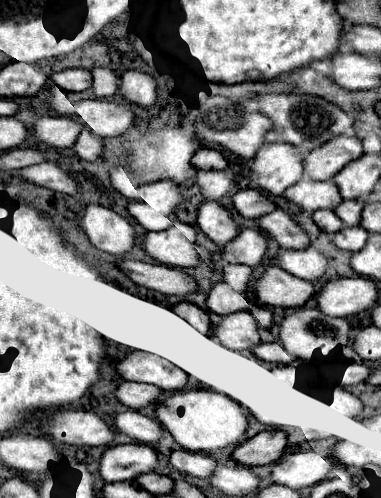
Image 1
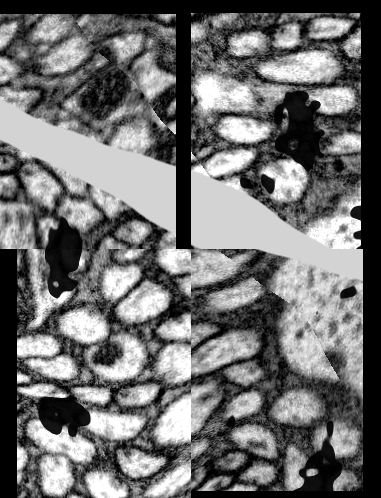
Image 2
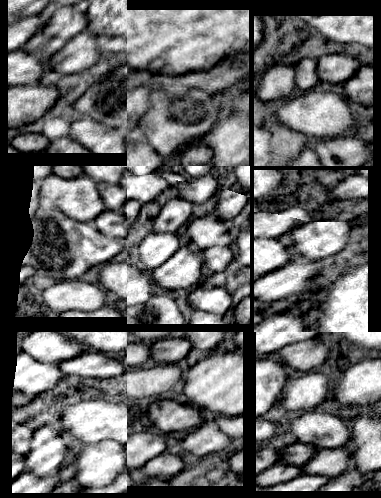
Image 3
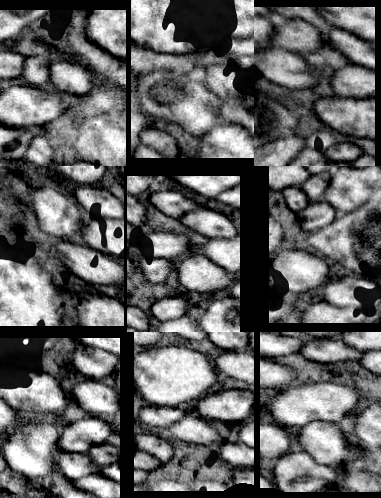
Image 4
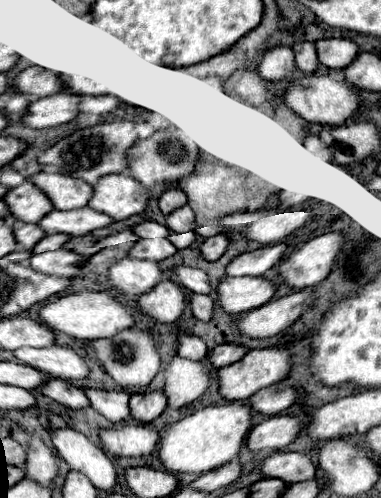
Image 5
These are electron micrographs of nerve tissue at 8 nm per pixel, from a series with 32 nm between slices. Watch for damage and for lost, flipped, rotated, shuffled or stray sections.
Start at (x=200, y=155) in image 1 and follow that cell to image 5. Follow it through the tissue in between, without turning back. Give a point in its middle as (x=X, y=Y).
(x=174, y=199)

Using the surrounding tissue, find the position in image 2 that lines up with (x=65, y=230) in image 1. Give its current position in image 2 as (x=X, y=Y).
(x=325, y=190)

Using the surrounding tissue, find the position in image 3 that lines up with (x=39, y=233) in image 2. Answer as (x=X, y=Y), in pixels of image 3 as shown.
(x=103, y=200)

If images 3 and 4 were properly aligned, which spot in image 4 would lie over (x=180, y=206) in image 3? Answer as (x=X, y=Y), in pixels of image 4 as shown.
(x=202, y=217)

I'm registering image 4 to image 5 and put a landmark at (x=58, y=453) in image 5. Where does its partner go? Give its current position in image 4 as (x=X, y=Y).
(x=347, y=410)

